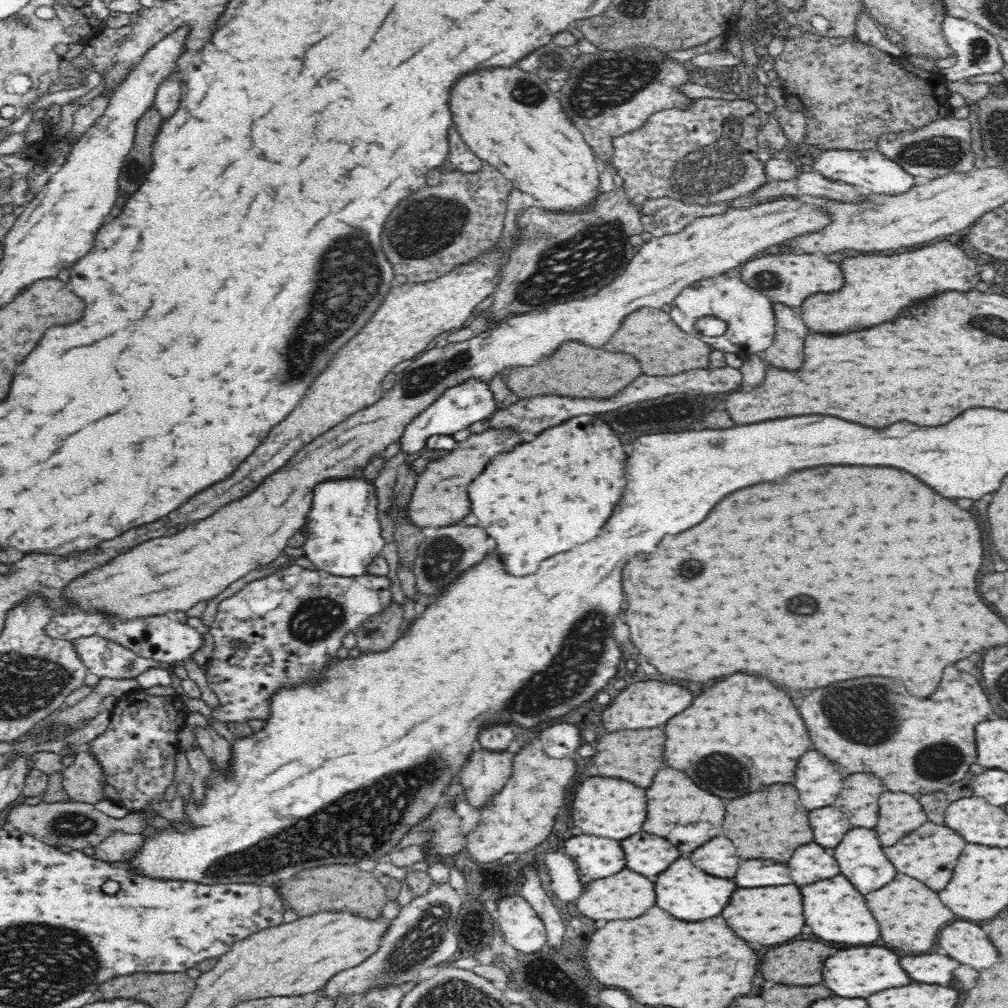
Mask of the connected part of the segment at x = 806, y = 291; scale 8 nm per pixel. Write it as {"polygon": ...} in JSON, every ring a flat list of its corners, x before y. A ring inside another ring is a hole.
{"polygon":[[788,254,784,256,784,260,780,262,770,262,770,260,754,260,748,262,742,270,742,278,748,286,752,286,758,292,764,293,764,296,769,296,773,302,784,302,784,305,790,308,800,308,804,300,812,294,818,292,838,292,844,288,844,272,842,266,838,262,830,262,826,258,820,256,806,256,806,254],[780,270,780,274,784,272,784,278,776,278,776,272]]}

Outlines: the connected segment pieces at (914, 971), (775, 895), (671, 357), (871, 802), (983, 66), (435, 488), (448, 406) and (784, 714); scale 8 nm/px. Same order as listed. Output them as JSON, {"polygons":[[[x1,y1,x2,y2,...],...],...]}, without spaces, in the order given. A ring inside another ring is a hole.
{"polygons":[[[940,954,904,956,904,958,900,958,900,966,916,982,942,984,942,986,948,986,948,982,952,980,952,976,950,976,952,970,958,968,956,960,952,960,948,956,940,956]],[[790,884,784,888,736,888,726,908,722,910,726,924,742,936,746,942,758,942,764,946,782,944,798,936,804,926,800,890]],[[642,308,640,312,634,312,628,320,624,320,624,328,620,328,620,332,616,332,616,336,612,336,612,340,604,348,610,352,628,352,636,356,644,374,648,376,674,376,692,368,708,368,712,352,706,342,694,338,692,334,686,334,668,312,652,308]],[[854,774,844,780,844,790,836,798,834,806,846,814,856,828,874,828,878,816,878,798,884,792,884,784,874,774]],[[952,16,944,18,942,30,947,43,956,54,956,64,949,69,939,69,940,76,944,76,948,81,958,81,978,74,1000,74,1002,72,1005,59,1000,51,1000,43,987,30,972,24,970,21]],[[489,427,480,434,471,434,467,440,459,442,454,450,444,453,442,459,429,462,422,474,417,476,412,500,408,504,410,519,420,526,446,526,450,522,468,516,468,496,466,486,484,472,486,464,502,452,510,452,516,444,522,444,522,432,510,432]],[[468,380,460,386,448,388,444,395,434,402,431,406,424,409,418,416,415,416,408,424,402,436,398,439,400,450,406,459,414,456,416,452,426,449,426,440,436,435,452,435,454,432,464,430,472,424,488,419,497,408,495,400,488,384,482,384,479,380]],[[734,674,718,682,698,696,690,708,676,714,666,724,664,760,676,770,684,770,702,790,708,790,720,798,740,798,758,790,760,782,788,782,794,778,798,758,812,746,808,730,796,706,792,706,790,696,784,690,774,688,766,678,746,678,748,680,742,682,742,674],[778,704,780,722,760,722,768,716,766,708,760,710,760,706,776,706,778,710],[740,754,748,754,750,762,752,758,760,756,760,776,750,776,744,772,744,768,734,760,740,758]]]}

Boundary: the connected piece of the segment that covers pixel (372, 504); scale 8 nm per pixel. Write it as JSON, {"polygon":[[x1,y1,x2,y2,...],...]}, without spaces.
{"polygon":[[351,477,348,480,318,484,306,528,308,538,302,546,304,556,312,561,317,570,344,578,367,575,368,566,386,544,382,538,374,485,363,478]]}

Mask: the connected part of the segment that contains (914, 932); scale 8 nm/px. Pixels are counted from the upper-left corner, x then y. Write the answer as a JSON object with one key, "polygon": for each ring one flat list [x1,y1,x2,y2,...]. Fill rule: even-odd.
{"polygon":[[898,874,890,884,886,884,876,892,866,894,864,898,870,912,880,924,882,942,886,942,888,948,898,948,904,952,930,950,930,946,934,946,936,942,938,930,954,918,952,912,948,912,948,908,938,900,936,892,904,874]]}

